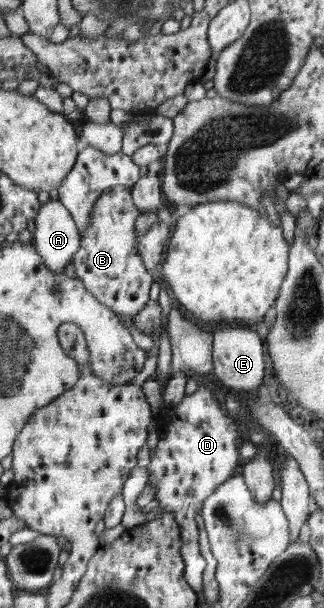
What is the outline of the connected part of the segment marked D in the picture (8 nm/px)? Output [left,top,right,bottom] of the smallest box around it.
[147,386,243,592]

